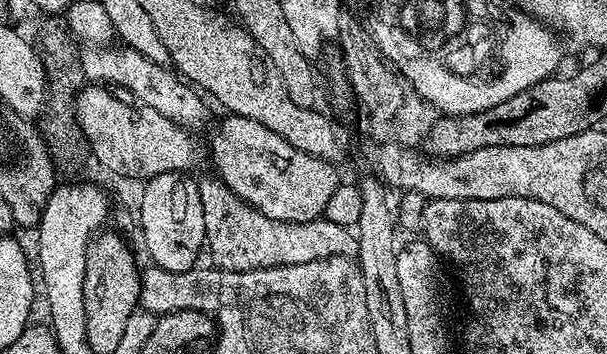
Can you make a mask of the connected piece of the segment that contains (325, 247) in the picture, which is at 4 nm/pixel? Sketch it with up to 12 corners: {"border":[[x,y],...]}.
{"border":[[217,176],[198,182],[219,270],[262,270],[358,248],[325,216],[281,222]]}

